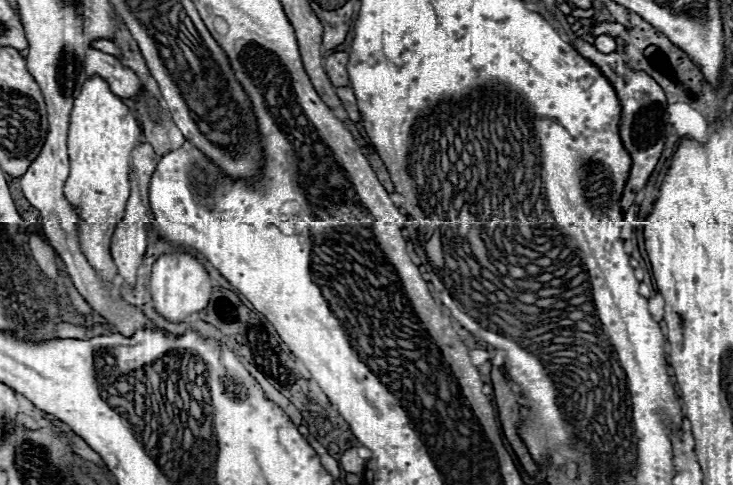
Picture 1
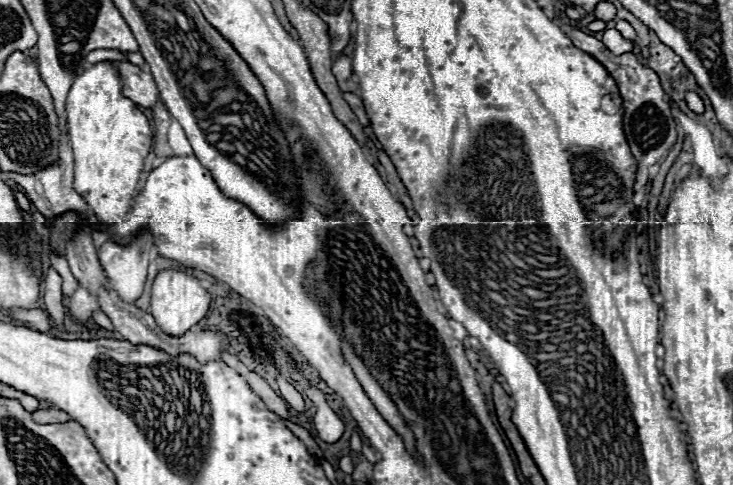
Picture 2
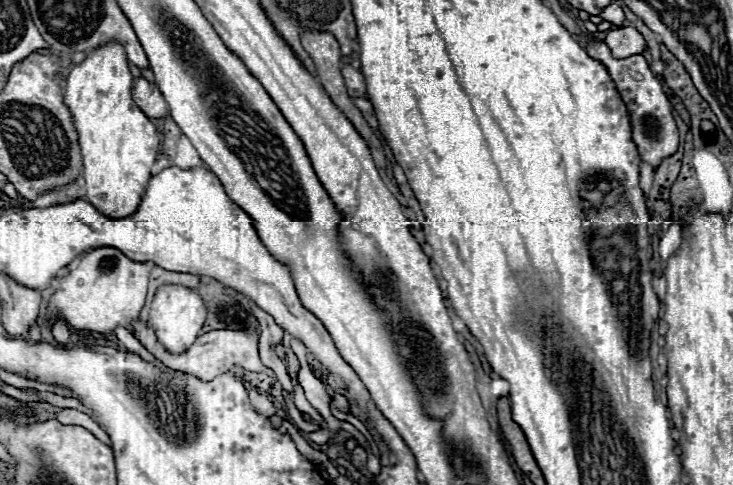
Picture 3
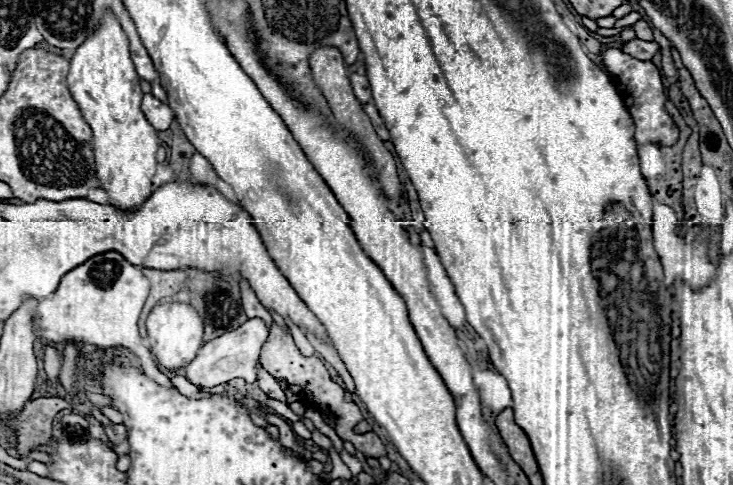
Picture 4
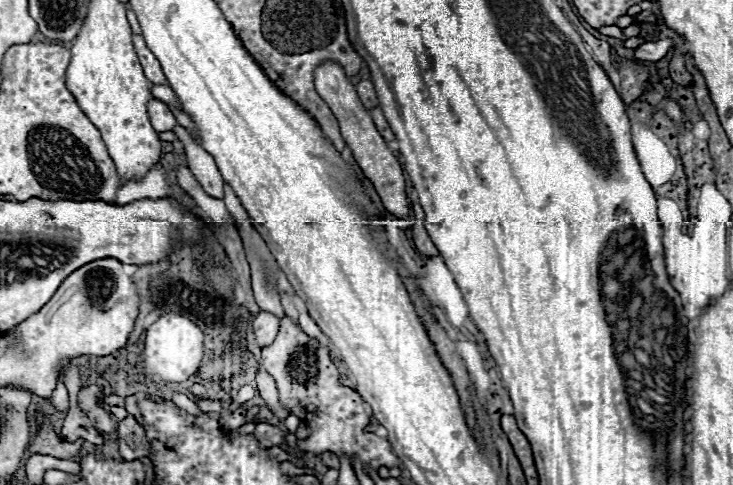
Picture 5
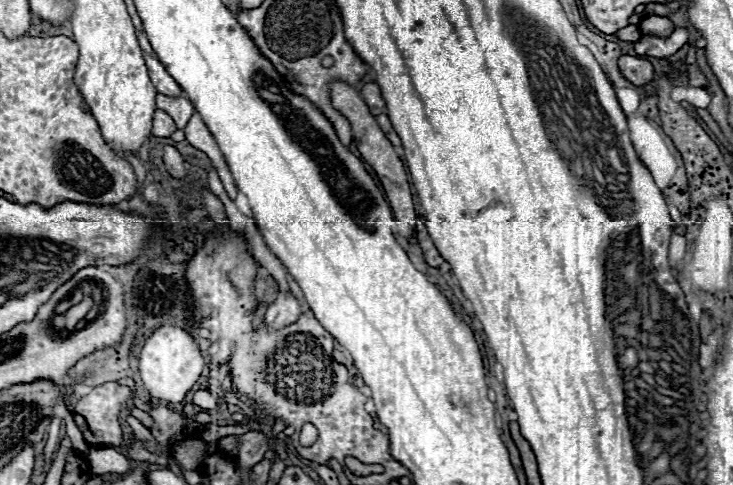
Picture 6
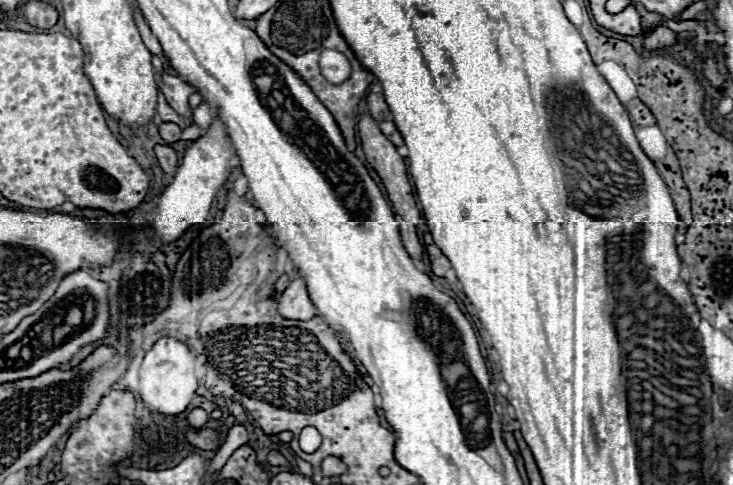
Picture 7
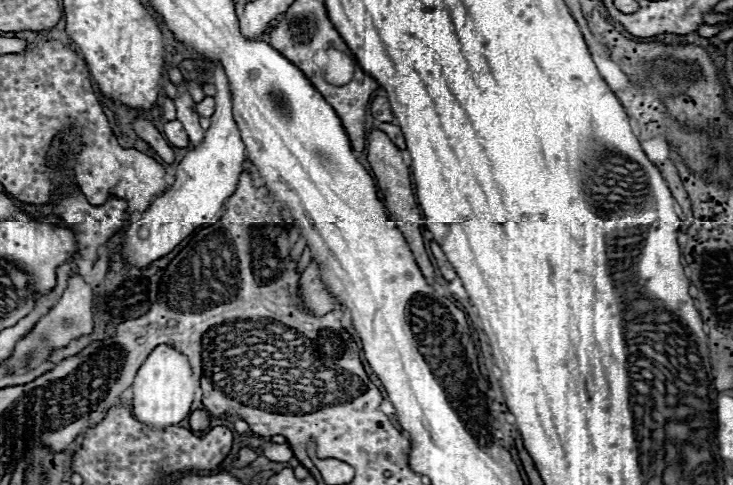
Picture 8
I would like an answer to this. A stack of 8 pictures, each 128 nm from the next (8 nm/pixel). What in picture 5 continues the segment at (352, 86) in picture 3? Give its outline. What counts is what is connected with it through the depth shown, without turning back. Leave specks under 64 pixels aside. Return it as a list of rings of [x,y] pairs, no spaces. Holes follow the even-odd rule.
[[[360,80],[356,84],[356,90],[358,90],[358,96],[362,100],[362,104],[370,110],[370,108],[376,108],[378,106],[378,98],[376,98],[376,92],[374,92],[374,84],[370,80]]]

